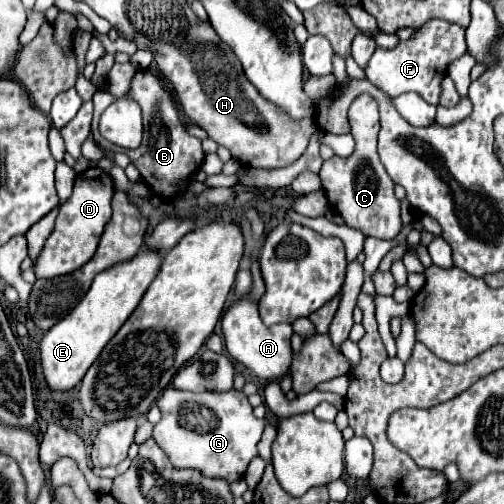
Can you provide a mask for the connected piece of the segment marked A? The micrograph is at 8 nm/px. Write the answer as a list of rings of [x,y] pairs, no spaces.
[[[245,296],[241,300],[235,300],[227,308],[227,312],[221,318],[221,328],[223,328],[227,352],[239,364],[243,364],[247,370],[251,370],[257,378],[279,380],[283,374],[287,374],[291,354],[293,354],[293,350],[291,350],[291,334],[293,334],[291,324],[275,324],[275,326],[267,328],[259,316],[259,302]]]

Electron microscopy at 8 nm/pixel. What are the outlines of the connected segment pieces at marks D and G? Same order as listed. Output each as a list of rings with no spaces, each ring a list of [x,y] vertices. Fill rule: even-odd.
[[[89,168],[77,174],[73,194],[67,202],[61,204],[55,228],[47,238],[41,254],[35,260],[35,274],[37,278],[55,278],[69,274],[81,268],[97,250],[99,238],[111,220],[111,196],[113,196],[113,182],[111,176],[101,168]]]
[[[167,386],[157,400],[161,410],[161,422],[153,428],[153,438],[169,454],[171,462],[179,468],[197,468],[203,474],[225,478],[227,482],[241,480],[249,462],[257,456],[257,442],[263,434],[265,422],[253,416],[253,408],[247,402],[247,396],[235,388],[227,392],[183,392],[173,386]]]

